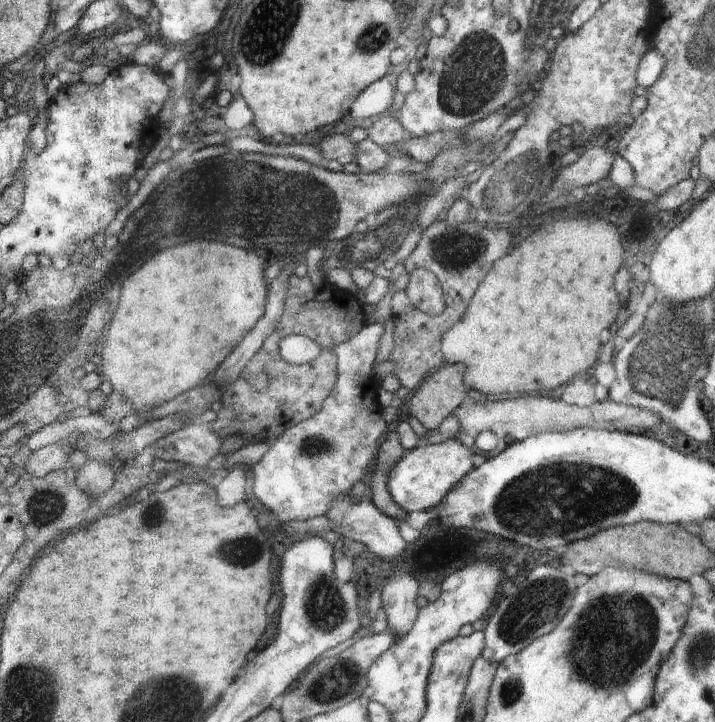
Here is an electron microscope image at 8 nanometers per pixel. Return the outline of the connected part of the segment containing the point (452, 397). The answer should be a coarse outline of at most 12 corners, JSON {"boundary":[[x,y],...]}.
{"boundary":[[462,363],[442,365],[409,397],[428,431],[468,400]]}

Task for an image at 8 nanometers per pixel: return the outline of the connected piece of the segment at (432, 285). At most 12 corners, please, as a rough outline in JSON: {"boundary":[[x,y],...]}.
{"boundary":[[415,269],[406,286],[411,306],[427,316],[445,310],[440,282]]}

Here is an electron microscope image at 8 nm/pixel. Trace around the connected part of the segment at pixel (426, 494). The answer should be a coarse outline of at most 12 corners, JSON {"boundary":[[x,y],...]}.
{"boundary":[[452,437],[405,451],[389,470],[393,501],[437,508],[474,468]]}

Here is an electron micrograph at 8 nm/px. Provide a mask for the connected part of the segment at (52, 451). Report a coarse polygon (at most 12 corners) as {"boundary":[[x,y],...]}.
{"boundary":[[49,444],[30,454],[22,474],[46,476],[68,454],[58,444]]}

